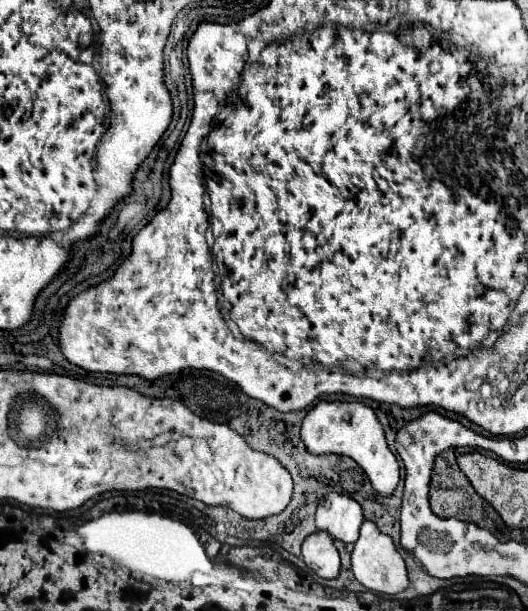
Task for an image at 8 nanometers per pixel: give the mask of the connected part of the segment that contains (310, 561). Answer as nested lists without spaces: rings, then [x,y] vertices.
[[[315,532],[303,542],[303,560],[305,564],[321,578],[333,580],[339,576],[341,560],[333,544],[333,538],[327,532]]]

